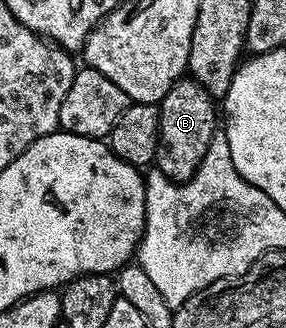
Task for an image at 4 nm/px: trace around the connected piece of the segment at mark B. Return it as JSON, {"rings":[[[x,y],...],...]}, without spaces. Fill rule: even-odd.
{"rings":[[[191,77],[178,79],[173,88],[161,98],[155,167],[168,179],[185,183],[199,169],[211,145],[211,137],[219,130],[219,111],[213,106],[213,96]]]}

